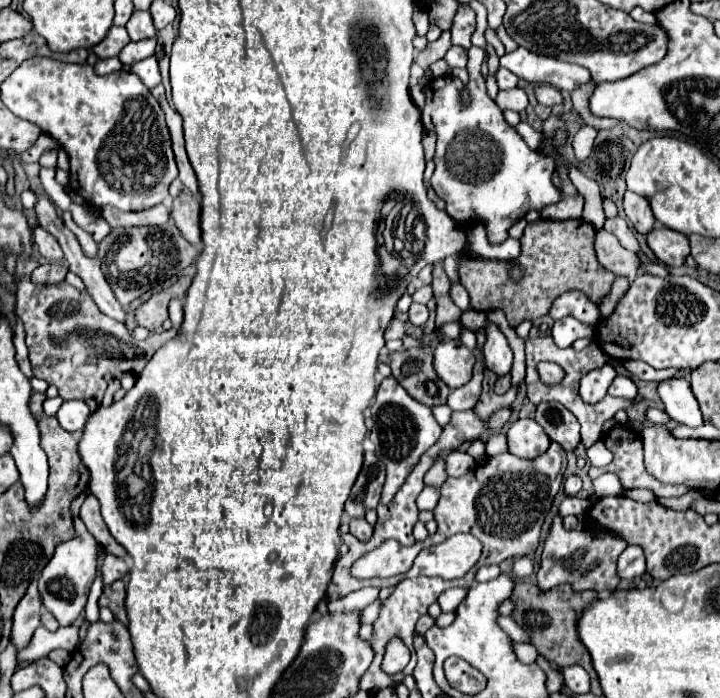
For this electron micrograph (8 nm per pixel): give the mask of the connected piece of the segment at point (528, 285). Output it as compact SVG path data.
M583 218L575 220L539 220L527 224L521 238L521 256L515 260L525 266L525 276L519 282L507 278L509 262L499 260L481 260L467 258L461 264L461 284L471 296L473 310L503 310L511 328L517 328L525 318L545 316L555 298L567 290L583 290L595 304L611 290L615 274L599 266L597 256L593 254L595 230Z

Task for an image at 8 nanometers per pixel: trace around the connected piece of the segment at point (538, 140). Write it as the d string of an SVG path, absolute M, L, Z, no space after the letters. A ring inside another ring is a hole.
M520 122L518 127L515 127L515 130L517 130L532 150L536 150L536 148L538 149L543 141L542 133L533 129L526 122Z

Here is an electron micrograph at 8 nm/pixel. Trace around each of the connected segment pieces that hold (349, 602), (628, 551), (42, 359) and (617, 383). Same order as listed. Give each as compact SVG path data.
M363 588L357 592L351 592L339 600L329 602L329 612L333 614L349 614L355 610L363 610L365 606L373 604L379 596L379 588Z
M627 546L617 562L617 576L621 580L633 580L645 572L645 558L639 546Z
M29 278L19 284L15 312L25 326L25 342L29 348L29 360L35 378L57 386L61 398L81 398L89 404L91 412L99 408L105 394L105 374L111 372L121 378L125 372L137 376L147 360L171 338L177 330L151 332L143 342L135 342L123 322L105 316L83 290L75 290L61 282L59 286L33 286Z
M617 376L609 388L611 396L621 396L621 398L635 398L637 396L637 386L631 378L627 376Z

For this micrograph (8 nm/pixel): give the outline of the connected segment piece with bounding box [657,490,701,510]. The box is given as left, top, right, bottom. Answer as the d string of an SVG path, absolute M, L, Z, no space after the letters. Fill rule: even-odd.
M689 490L685 496L681 498L657 498L659 504L667 506L667 508L675 508L675 510L687 510L689 504L695 500L695 498L701 498L701 494L697 494L697 490Z

